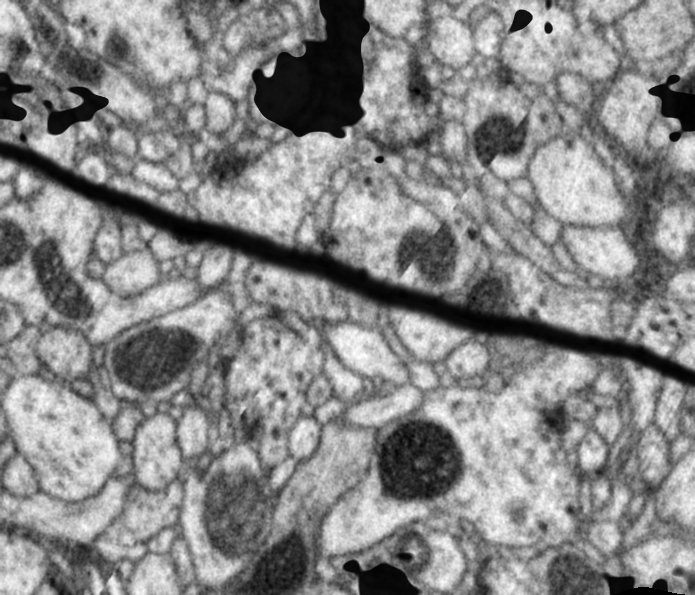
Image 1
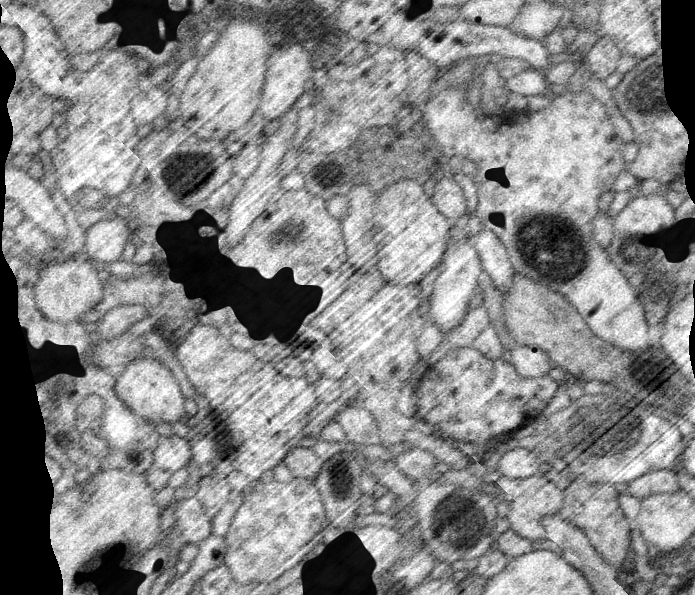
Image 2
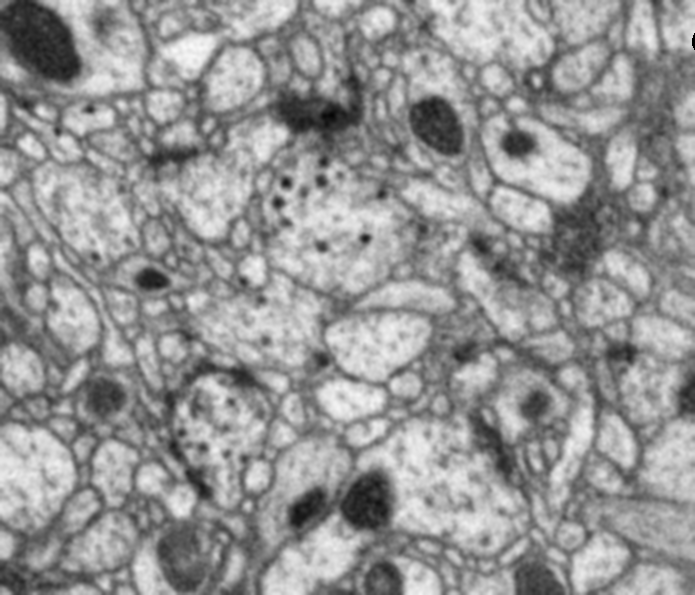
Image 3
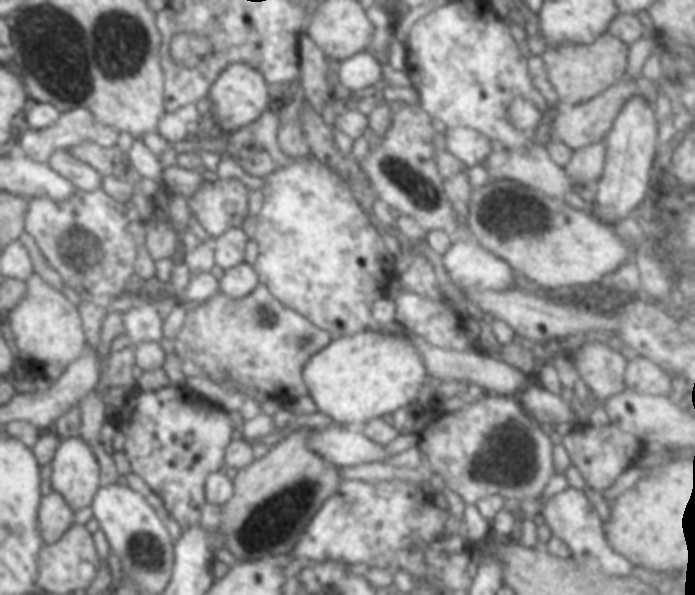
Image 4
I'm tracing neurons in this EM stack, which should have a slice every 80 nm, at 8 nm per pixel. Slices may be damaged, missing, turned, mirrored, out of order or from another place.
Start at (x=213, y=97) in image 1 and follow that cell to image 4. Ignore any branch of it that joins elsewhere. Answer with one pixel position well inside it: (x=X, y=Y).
(x=179, y=126)

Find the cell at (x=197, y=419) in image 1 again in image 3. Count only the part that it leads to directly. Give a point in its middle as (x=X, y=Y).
(x=179, y=500)

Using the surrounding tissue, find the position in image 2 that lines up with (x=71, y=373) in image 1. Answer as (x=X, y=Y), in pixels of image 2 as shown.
(x=463, y=592)

